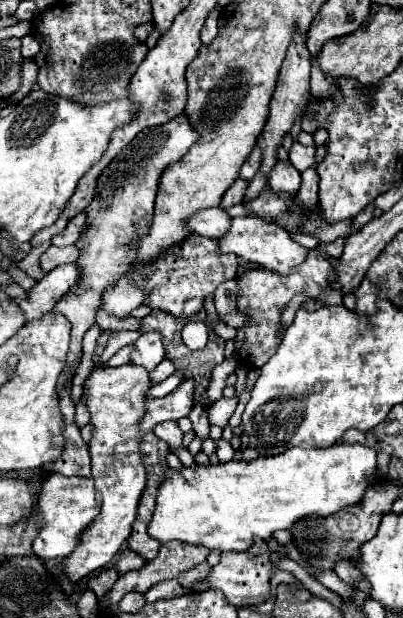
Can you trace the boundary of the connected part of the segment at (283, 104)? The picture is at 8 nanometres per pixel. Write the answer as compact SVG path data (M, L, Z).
M297 32L295 38L291 40L291 46L287 48L287 58L283 60L283 66L281 66L281 72L279 72L279 80L277 80L277 88L275 88L275 94L273 94L273 100L271 100L271 114L269 114L269 120L267 120L267 126L265 126L265 132L261 134L261 146L259 142L255 144L253 152L249 154L249 158L245 160L243 168L241 168L241 178L247 178L251 180L255 176L255 172L261 170L263 172L269 172L275 162L277 162L277 146L281 144L281 138L283 134L287 134L295 122L295 118L301 118L301 110L303 106L307 104L307 96L309 96L309 70L311 70L311 60L309 60L309 54L307 54L307 46L305 46L305 34L303 32Z

